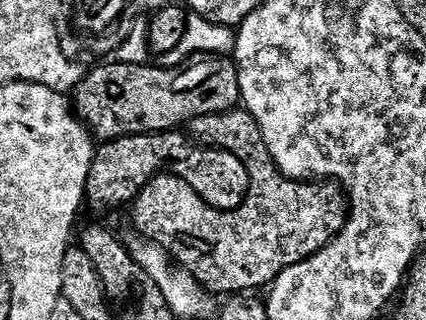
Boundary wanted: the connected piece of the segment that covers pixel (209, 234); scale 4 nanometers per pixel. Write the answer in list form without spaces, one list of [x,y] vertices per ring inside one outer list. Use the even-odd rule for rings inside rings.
[[[246,108],[194,118],[189,124],[189,130],[202,145],[233,152],[233,156],[245,164],[251,181],[246,200],[235,210],[215,210],[206,206],[201,196],[197,196],[197,192],[193,192],[193,188],[189,188],[183,178],[164,172],[149,180],[149,184],[145,184],[145,188],[135,197],[135,226],[143,238],[166,250],[172,261],[195,277],[211,295],[234,296],[244,292],[259,292],[262,286],[263,289],[270,287],[275,277],[285,272],[285,268],[311,258],[343,230],[349,213],[349,203],[343,187],[324,184],[319,180],[287,178],[269,156],[261,128]]]

